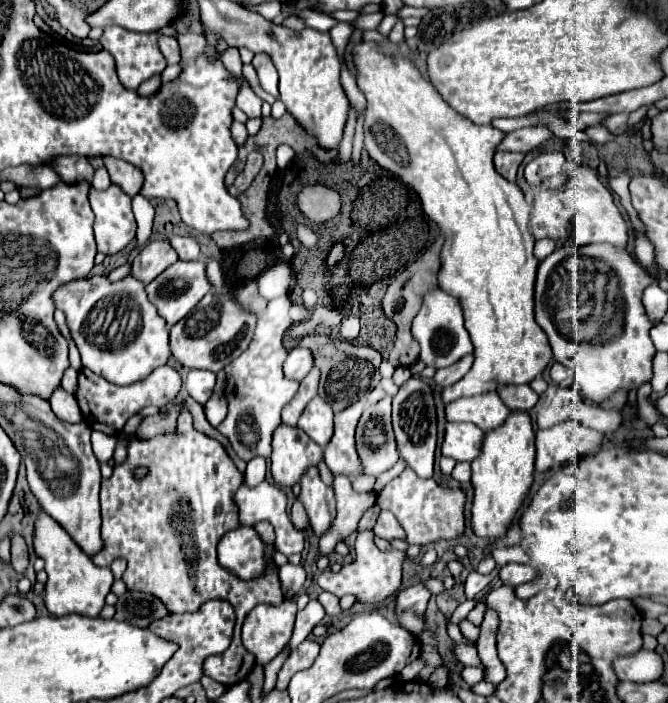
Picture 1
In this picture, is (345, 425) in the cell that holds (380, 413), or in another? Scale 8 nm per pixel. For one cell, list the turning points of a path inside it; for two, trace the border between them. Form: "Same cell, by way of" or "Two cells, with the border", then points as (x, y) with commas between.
Two cells, with the border (360, 419), (363, 413)

